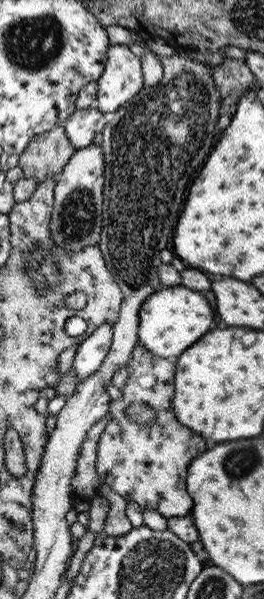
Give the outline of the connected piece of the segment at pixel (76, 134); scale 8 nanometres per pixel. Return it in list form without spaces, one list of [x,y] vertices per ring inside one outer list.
[[[90,106],[75,109],[62,125],[69,143],[75,149],[81,149],[92,143],[94,134],[101,132],[107,121],[107,116],[103,112]]]

